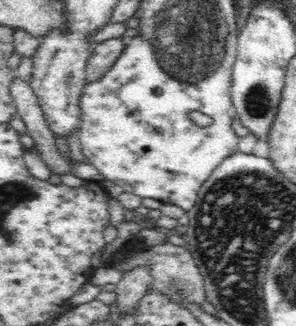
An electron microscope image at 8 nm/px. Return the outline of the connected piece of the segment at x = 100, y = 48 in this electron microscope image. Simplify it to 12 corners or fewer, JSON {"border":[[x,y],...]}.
{"border":[[125,38],[95,43],[85,79],[97,81],[123,54]]}

